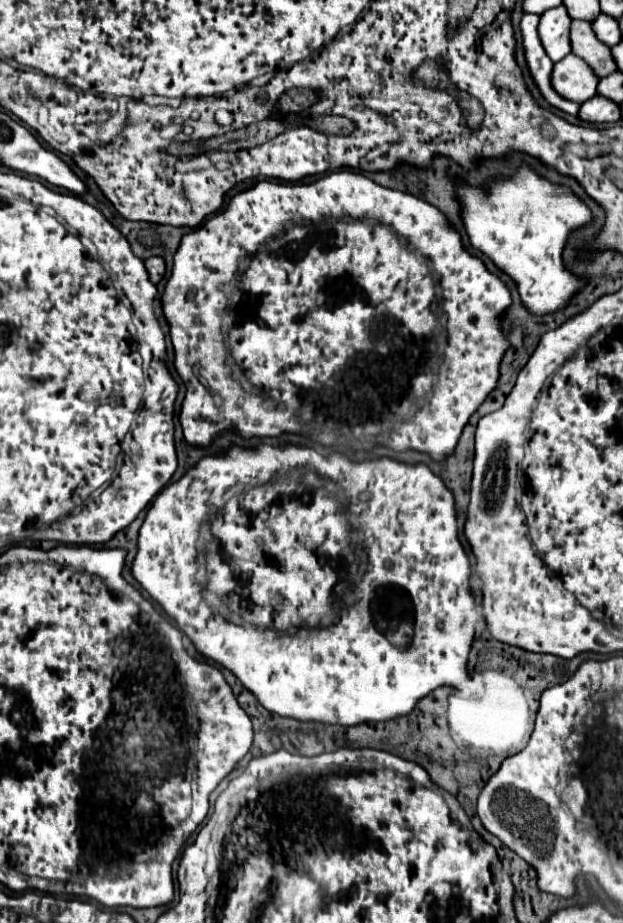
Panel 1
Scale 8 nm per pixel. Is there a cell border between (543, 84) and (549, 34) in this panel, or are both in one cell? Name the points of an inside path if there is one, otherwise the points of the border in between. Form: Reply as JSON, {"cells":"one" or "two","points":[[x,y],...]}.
{"cells":"two","points":[[540,16],[538,35],[546,55],[554,63]]}

